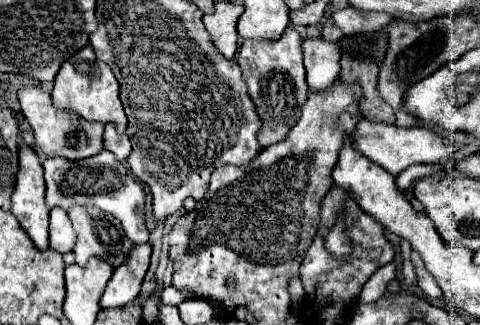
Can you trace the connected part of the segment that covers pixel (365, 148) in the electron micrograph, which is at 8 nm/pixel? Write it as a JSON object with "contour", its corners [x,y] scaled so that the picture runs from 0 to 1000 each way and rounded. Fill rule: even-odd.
{"contour":[[[750,366],[742,403],[733,409],[738,452],[763,477],[771,495],[796,508],[808,532],[829,545],[846,514],[867,508],[867,502],[921,502],[925,514],[946,514],[938,495],[942,483],[942,446],[921,428],[917,415],[879,397],[879,391],[854,391],[838,397],[825,385],[800,385],[800,378],[771,378],[767,366]]]}

